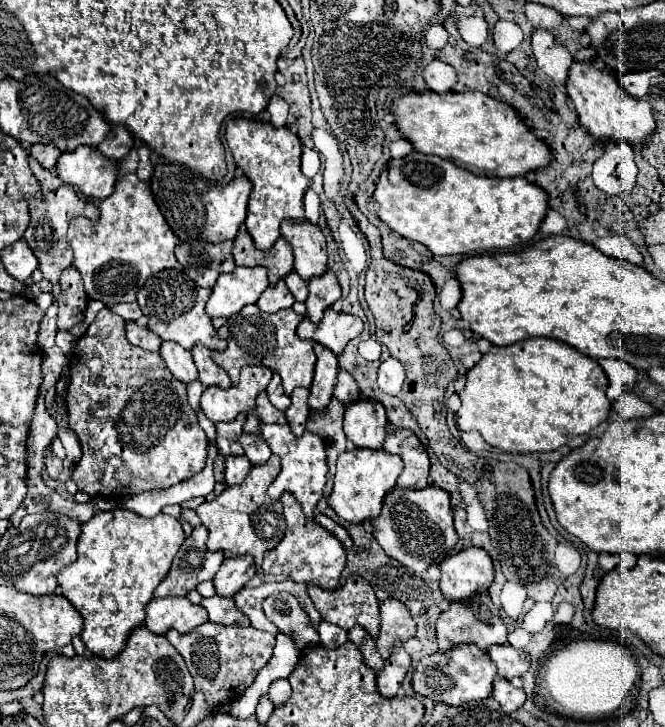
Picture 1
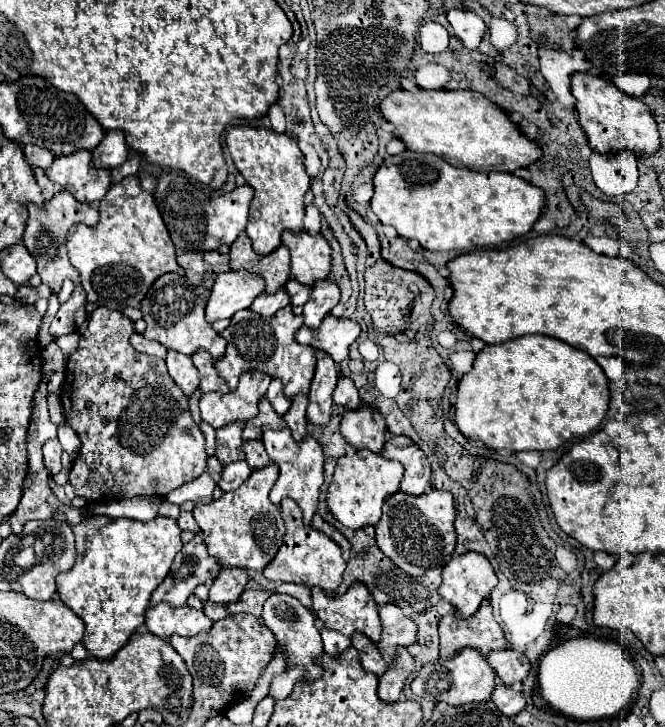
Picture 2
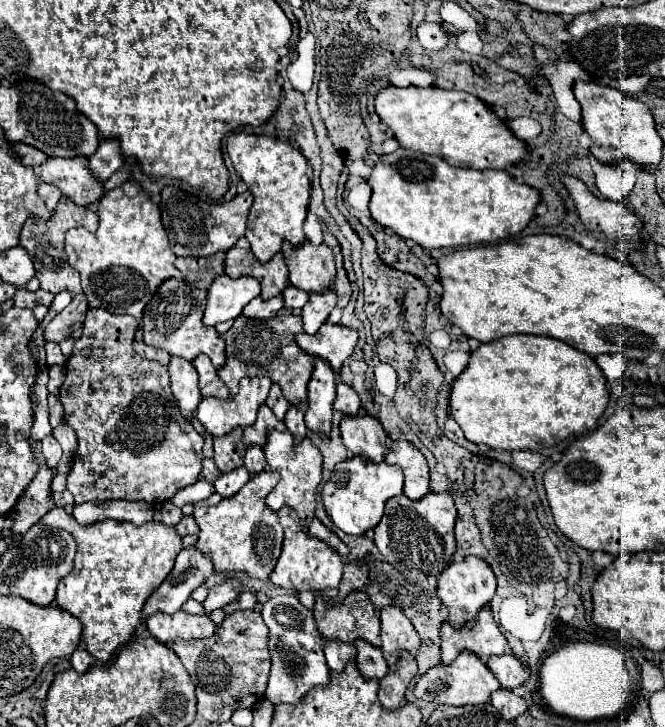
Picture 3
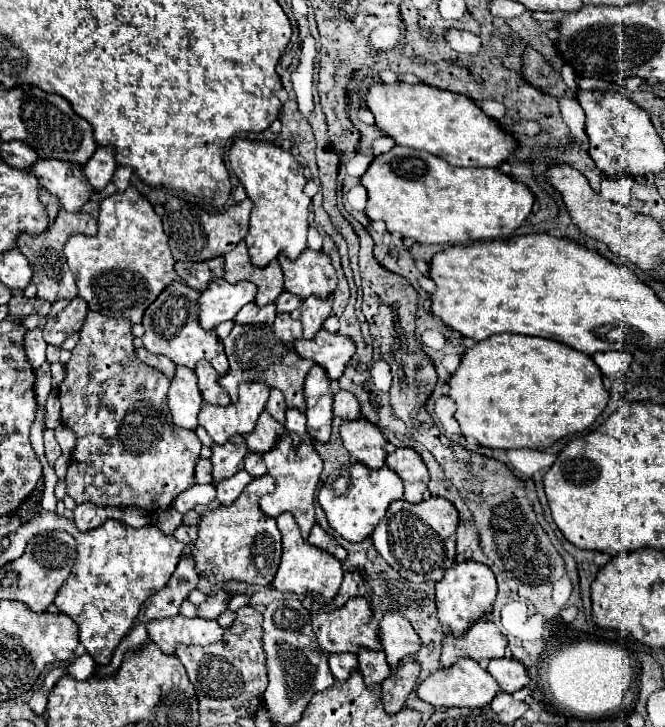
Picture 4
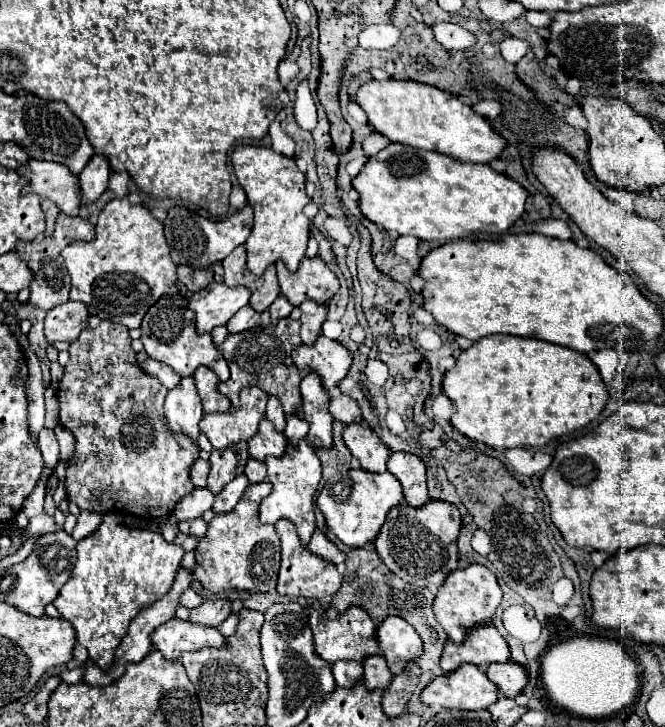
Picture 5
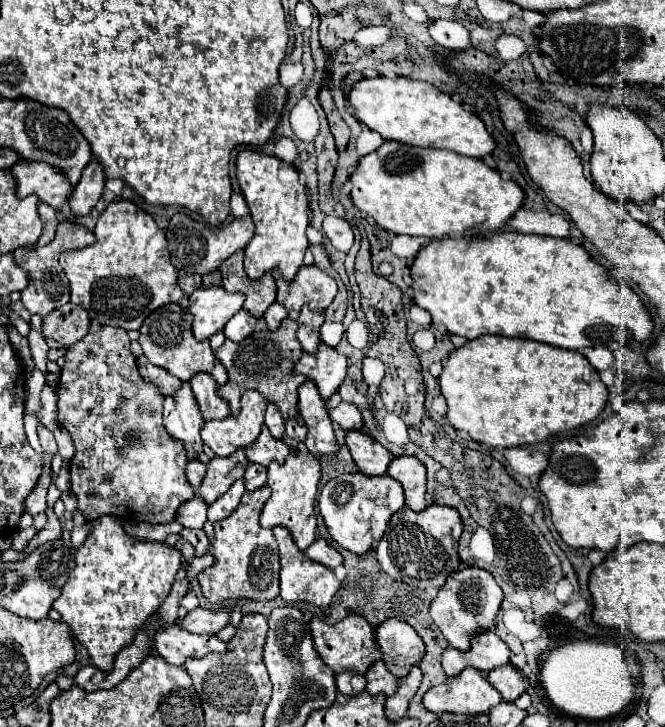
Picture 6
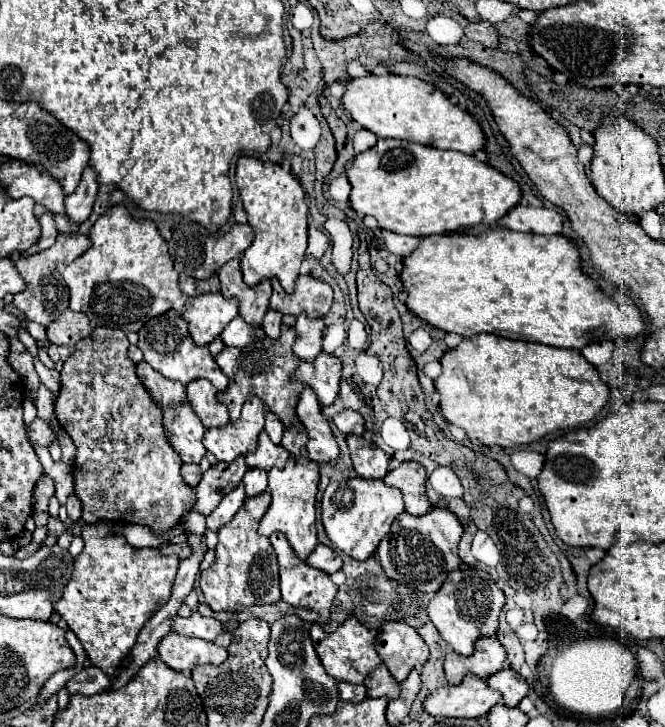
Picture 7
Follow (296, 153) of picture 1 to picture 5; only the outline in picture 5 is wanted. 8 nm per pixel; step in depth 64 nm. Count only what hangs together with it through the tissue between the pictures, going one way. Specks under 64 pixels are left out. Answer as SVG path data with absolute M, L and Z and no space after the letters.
M238 144L232 152L232 166L240 186L248 196L248 204L254 208L252 234L246 240L248 268L260 276L276 260L284 260L288 270L296 270L306 254L310 220L302 208L310 202L304 192L306 176L296 168L296 160L274 152L264 146Z

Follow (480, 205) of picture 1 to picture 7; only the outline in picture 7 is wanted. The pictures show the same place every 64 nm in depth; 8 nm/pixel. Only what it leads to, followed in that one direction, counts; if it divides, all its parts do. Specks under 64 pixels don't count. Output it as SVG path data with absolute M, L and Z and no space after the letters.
M378 140L378 144L354 158L354 164L346 168L346 176L352 184L350 206L360 212L374 216L380 228L408 234L408 236L436 236L436 234L458 234L470 226L496 226L522 198L520 186L502 176L488 164L478 162L474 156L456 150L438 150L432 146L420 146L404 140Z

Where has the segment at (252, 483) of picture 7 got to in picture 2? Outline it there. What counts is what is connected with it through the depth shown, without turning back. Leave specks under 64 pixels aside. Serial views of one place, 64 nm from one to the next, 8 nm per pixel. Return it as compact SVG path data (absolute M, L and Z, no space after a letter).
M246 440L244 442L244 452L246 452L246 462L252 470L264 468L270 462L268 454L264 452L264 444L260 444L260 440Z

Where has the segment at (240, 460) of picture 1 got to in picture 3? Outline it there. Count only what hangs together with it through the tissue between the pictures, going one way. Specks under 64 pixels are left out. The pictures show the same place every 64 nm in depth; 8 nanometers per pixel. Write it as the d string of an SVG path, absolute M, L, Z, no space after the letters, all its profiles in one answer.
M240 466L240 468L234 468L232 472L220 474L220 478L214 482L214 488L216 488L216 492L218 492L220 496L228 498L228 496L234 496L248 480L250 480L248 468Z

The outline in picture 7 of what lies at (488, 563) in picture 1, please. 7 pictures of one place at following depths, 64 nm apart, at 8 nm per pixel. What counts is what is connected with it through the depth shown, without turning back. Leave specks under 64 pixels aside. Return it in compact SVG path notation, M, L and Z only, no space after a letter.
M464 568L450 572L442 588L436 592L428 604L428 616L438 628L440 636L458 654L470 656L474 652L474 642L482 636L494 636L498 630L498 614L504 606L504 592L494 584L490 574L474 568Z

